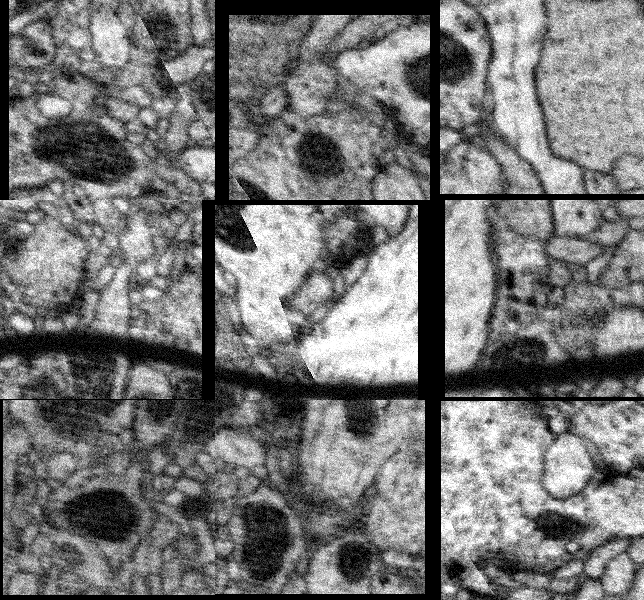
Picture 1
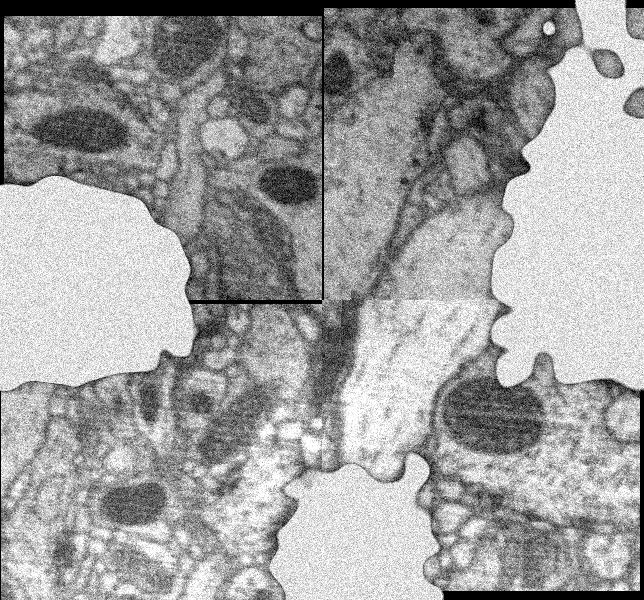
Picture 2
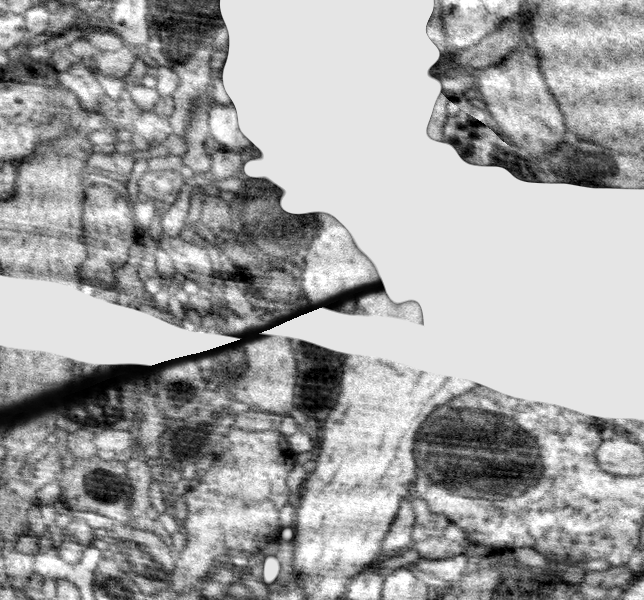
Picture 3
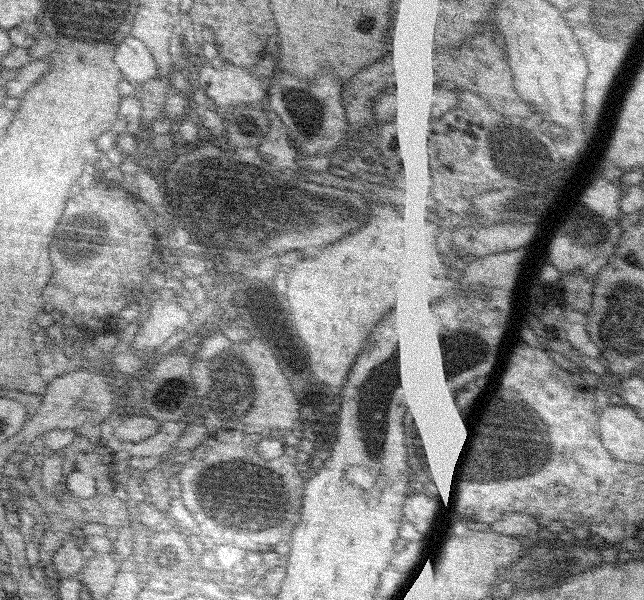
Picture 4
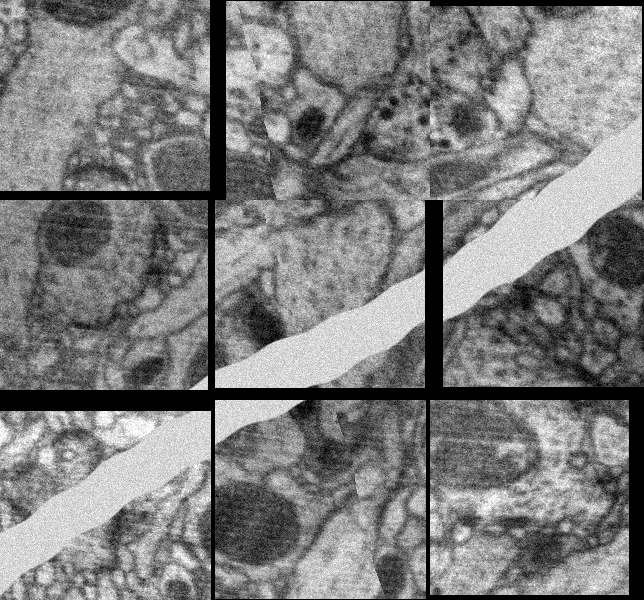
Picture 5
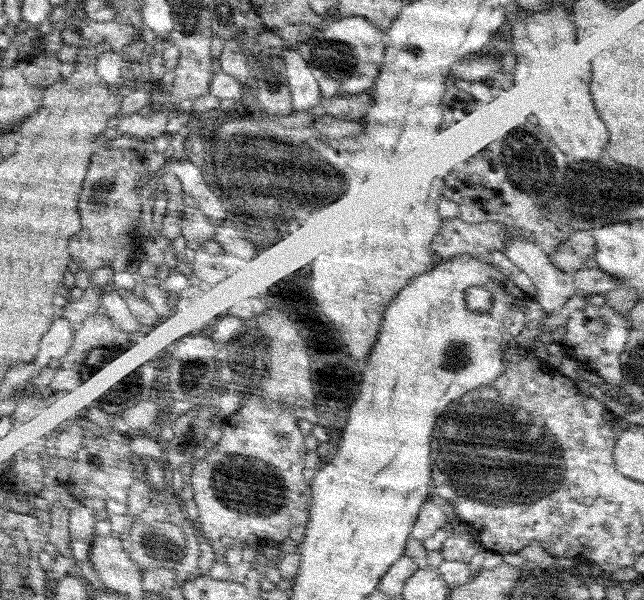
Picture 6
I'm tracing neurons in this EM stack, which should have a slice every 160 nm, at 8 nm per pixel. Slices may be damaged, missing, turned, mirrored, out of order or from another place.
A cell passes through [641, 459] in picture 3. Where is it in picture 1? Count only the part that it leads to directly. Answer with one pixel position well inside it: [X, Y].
[568, 468]

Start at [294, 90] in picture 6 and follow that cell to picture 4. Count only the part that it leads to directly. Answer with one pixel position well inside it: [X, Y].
[278, 153]

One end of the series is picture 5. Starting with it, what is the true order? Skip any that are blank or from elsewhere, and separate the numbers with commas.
5, 4, 6, 3, 2, 1

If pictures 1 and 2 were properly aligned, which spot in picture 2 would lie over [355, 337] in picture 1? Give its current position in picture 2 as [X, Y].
[433, 269]

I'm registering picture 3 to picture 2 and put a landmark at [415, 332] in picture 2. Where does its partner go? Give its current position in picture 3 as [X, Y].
[402, 373]

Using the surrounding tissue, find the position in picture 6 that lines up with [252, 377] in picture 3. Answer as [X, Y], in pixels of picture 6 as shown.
[268, 359]

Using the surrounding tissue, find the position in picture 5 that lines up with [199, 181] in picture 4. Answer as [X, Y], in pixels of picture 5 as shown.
[191, 162]

